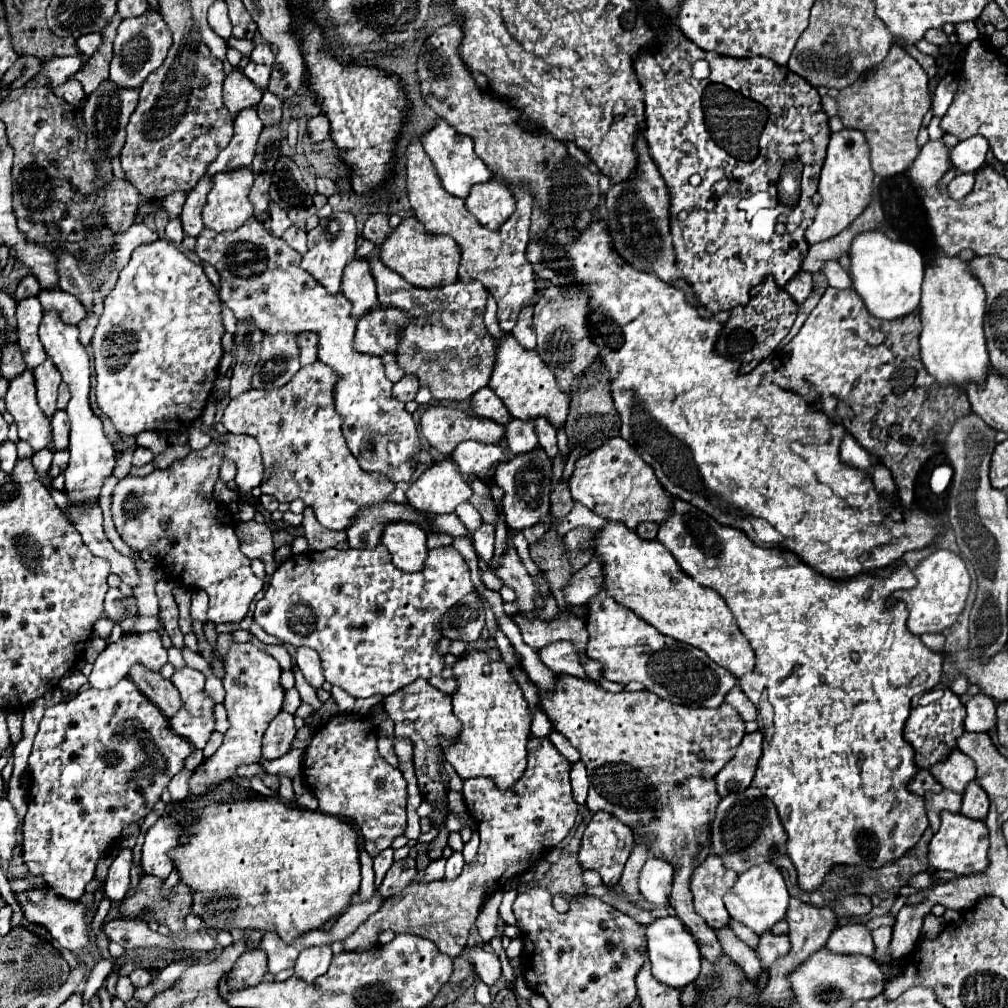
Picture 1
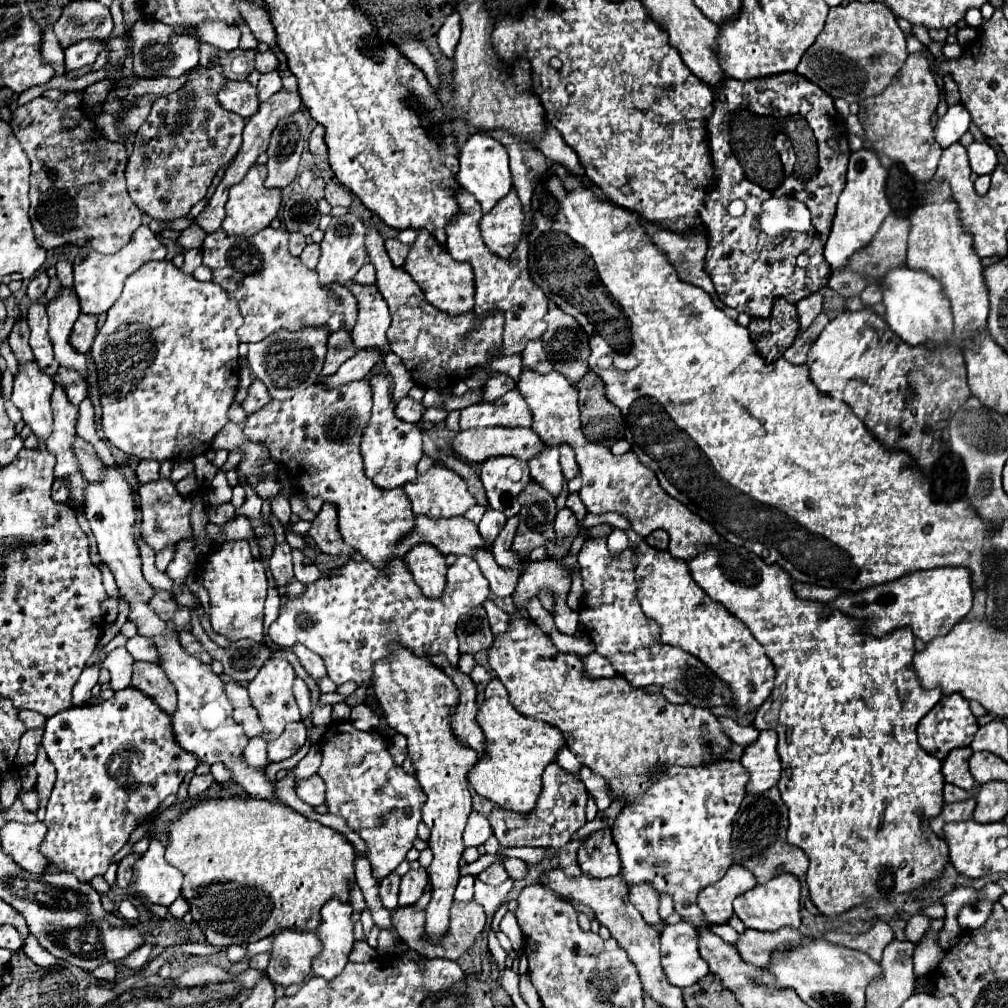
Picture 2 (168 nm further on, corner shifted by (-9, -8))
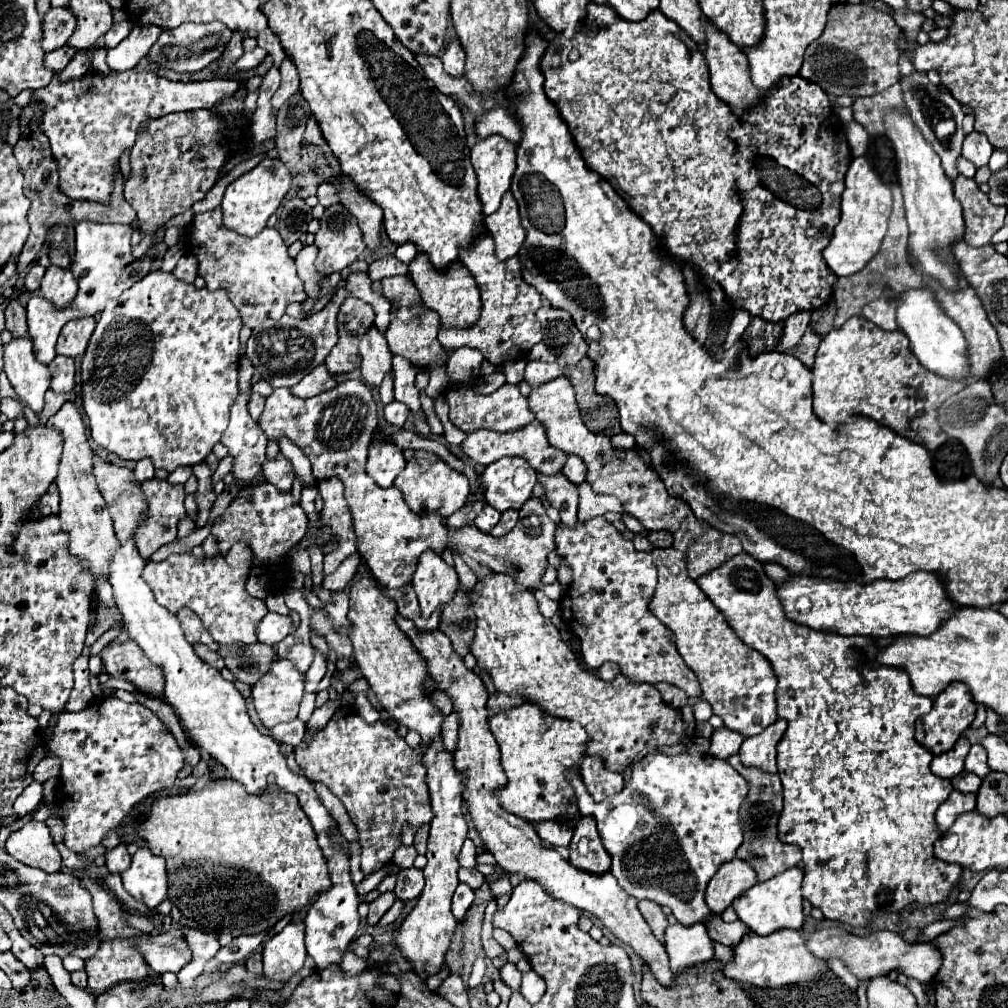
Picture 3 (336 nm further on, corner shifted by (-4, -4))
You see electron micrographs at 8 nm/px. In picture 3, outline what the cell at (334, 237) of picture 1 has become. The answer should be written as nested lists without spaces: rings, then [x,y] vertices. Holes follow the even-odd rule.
[[[335,203],[325,209],[319,221],[321,227],[315,233],[315,245],[319,247],[317,271],[331,275],[347,269],[365,251],[365,241],[353,213],[341,203]]]

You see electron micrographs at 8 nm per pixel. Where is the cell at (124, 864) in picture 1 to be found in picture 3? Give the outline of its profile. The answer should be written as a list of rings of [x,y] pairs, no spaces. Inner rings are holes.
[[[117,845],[113,849],[107,849],[105,853],[105,867],[111,873],[123,873],[125,869],[129,869],[131,863],[131,855],[127,853],[127,845]]]

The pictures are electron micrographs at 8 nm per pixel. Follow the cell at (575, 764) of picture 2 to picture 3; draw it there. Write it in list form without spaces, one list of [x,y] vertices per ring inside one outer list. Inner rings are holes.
[[[649,753],[645,759],[633,765],[631,777],[623,791],[607,797],[601,803],[593,803],[591,795],[583,787],[583,781],[573,775],[573,771],[567,777],[571,779],[579,797],[581,815],[591,813],[597,819],[601,841],[611,855],[609,871],[615,873],[619,887],[635,899],[651,899],[659,905],[671,907],[673,915],[683,925],[705,921],[711,915],[705,903],[707,883],[719,865],[735,857],[735,851],[743,841],[739,809],[747,797],[747,781],[727,761],[701,753]]]

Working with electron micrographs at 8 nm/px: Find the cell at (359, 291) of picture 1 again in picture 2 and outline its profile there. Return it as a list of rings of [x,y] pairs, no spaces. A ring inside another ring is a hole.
[[[350,283],[348,289],[358,299],[358,321],[352,329],[352,341],[356,349],[378,347],[384,353],[390,351],[386,341],[386,329],[390,327],[390,311],[384,305],[384,297],[376,285]]]

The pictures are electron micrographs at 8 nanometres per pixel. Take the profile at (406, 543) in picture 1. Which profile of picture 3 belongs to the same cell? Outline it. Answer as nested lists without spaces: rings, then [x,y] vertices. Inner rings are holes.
[[[425,551],[419,557],[417,571],[413,577],[413,589],[417,593],[423,617],[431,617],[433,611],[445,607],[459,591],[459,577],[441,555]]]

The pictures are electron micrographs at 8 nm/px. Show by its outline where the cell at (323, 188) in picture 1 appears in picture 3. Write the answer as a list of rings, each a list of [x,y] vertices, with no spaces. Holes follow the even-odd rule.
[[[321,183],[321,185],[319,185],[319,191],[317,191],[317,199],[319,199],[319,203],[321,203],[323,207],[329,207],[329,205],[337,203],[339,197],[337,197],[337,189],[335,189],[335,185]]]

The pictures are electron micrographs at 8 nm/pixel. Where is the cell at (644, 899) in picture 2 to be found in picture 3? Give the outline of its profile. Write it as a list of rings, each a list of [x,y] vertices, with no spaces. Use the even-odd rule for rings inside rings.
[[[639,901],[639,911],[645,917],[645,921],[649,923],[653,935],[663,943],[665,941],[663,933],[665,933],[665,929],[667,929],[669,923],[667,923],[667,917],[663,915],[661,907],[655,905],[655,901]]]

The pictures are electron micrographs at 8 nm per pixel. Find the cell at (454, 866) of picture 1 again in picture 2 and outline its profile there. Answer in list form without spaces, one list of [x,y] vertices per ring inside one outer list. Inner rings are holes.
[[[472,875],[460,877],[460,881],[456,885],[454,899],[456,901],[472,901],[472,895],[474,895],[474,877]]]

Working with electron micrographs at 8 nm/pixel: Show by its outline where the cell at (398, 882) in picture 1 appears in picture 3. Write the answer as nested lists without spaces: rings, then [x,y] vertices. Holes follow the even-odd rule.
[[[411,867],[411,869],[401,869],[397,873],[397,887],[395,887],[395,895],[401,901],[411,901],[417,899],[419,893],[423,891],[425,879],[423,879],[423,871]]]

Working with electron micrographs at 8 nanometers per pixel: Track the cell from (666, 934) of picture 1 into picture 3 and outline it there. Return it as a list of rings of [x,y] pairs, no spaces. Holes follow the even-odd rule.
[[[703,923],[669,925],[665,931],[665,947],[673,973],[713,957],[713,939]]]

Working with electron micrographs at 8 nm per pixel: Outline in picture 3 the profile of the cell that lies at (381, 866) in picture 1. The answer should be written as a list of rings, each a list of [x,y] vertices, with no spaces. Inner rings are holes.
[[[389,891],[389,893],[381,893],[371,905],[369,905],[369,915],[367,915],[367,923],[369,925],[375,925],[389,909],[391,905],[395,903],[395,895]]]

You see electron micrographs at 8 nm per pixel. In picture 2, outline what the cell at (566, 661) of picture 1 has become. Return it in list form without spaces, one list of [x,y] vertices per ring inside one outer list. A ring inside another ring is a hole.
[[[596,651],[590,655],[584,655],[582,661],[584,661],[584,675],[586,677],[614,677],[616,675],[616,671],[608,663],[608,659],[600,657]]]

